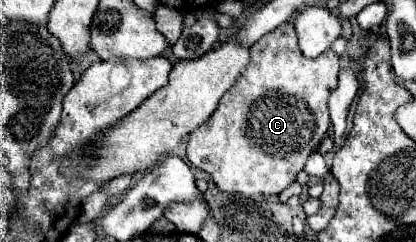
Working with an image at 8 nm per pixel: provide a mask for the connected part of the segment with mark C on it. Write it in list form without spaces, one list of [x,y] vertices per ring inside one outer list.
[[[280,24],[252,46],[254,48],[250,50],[248,68],[242,76],[238,76],[236,84],[222,96],[208,124],[202,124],[190,134],[186,154],[188,160],[196,168],[208,172],[216,186],[224,192],[236,192],[246,196],[274,196],[296,180],[296,174],[304,168],[306,158],[320,146],[322,138],[326,136],[326,130],[330,126],[328,96],[334,86],[338,86],[340,58],[330,48],[314,60],[302,56],[292,24]]]

